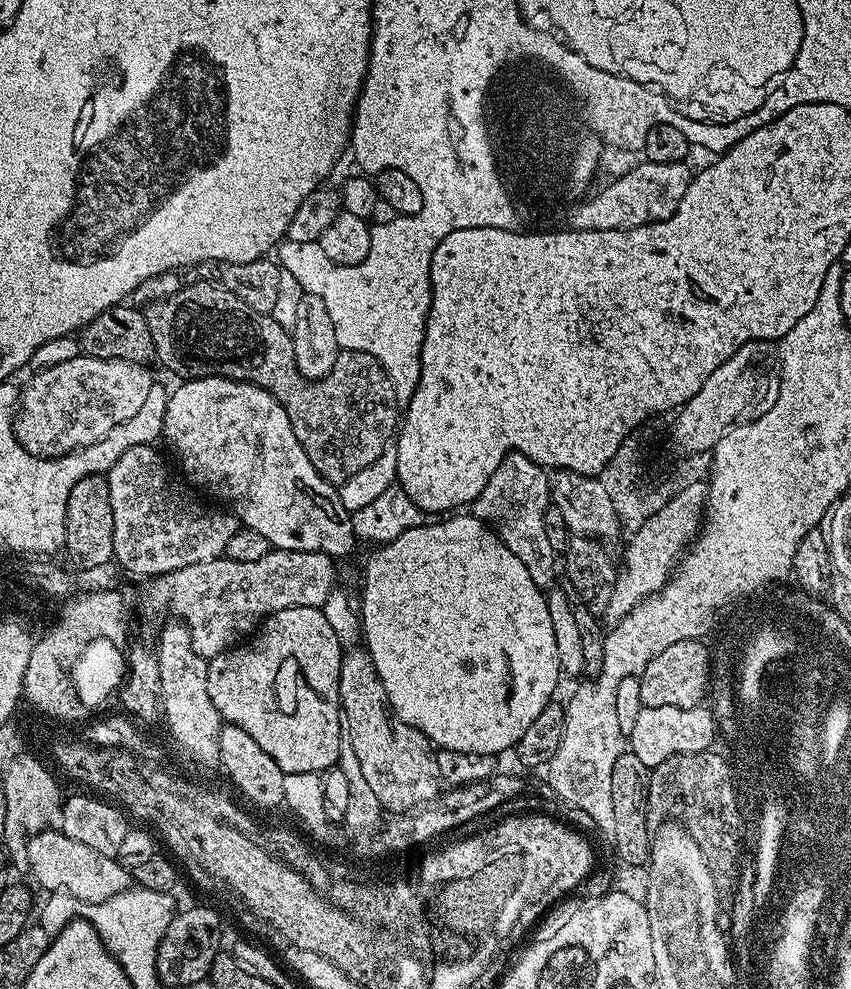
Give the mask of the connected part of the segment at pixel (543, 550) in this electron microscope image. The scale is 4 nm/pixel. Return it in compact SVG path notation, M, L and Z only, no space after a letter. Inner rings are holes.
M507 452L498 470L490 474L490 482L482 486L482 494L470 506L470 515L488 525L513 554L522 558L522 566L542 590L551 589L552 579L558 576L558 553L551 548L550 538L546 538L544 518L550 506L549 477L545 469L522 453Z

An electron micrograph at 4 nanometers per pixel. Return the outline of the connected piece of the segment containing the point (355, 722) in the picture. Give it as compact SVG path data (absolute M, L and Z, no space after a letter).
M363 647L344 652L340 663L340 699L346 739L352 744L362 766L363 777L389 813L403 813L416 805L426 805L442 792L436 752L427 736L402 722L392 712L386 690L374 670L374 662Z

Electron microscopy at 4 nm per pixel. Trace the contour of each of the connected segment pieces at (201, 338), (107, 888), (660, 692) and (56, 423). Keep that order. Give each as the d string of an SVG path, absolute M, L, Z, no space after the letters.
M200 280L197 284L185 283L176 294L173 294L165 300L151 303L143 309L146 322L150 326L150 338L154 338L154 350L156 351L156 360L164 363L174 375L180 376L184 380L197 380L198 378L206 378L207 376L221 376L222 378L230 378L231 380L241 380L247 384L258 386L262 390L272 393L272 396L282 406L282 410L286 410L286 418L290 418L290 426L294 430L294 438L298 438L298 446L302 446L302 450L306 450L306 458L310 458L310 462L314 466L314 470L318 470L318 474L322 474L322 478L326 478L334 485L342 485L350 478L354 478L354 474L358 474L358 470L366 470L366 466L370 466L374 462L374 458L378 458L393 443L394 437L398 432L398 421L401 419L402 412L396 403L396 395L394 394L394 386L390 382L390 378L386 374L386 370L380 365L377 358L372 357L368 353L362 353L358 350L341 350L338 358L334 362L334 366L330 370L330 374L326 374L321 380L307 380L307 378L296 369L294 362L294 346L289 329L283 328L275 321L271 314L267 312L257 312L251 308L249 304L242 298L235 296L230 290L226 290L224 285L219 282L211 282Z
M62 830L37 832L29 839L28 865L33 878L49 893L74 894L82 902L106 902L106 898L114 898L114 894L122 894L134 884L133 873L116 856L98 854L98 850L82 846L82 842L74 842Z
M683 639L668 646L646 666L639 676L639 696L643 707L678 706L679 709L701 707L710 692L712 683L710 648L701 639Z
M81 355L78 358L70 358L70 362L61 362L58 366L50 366L49 368L41 368L39 371L35 373L36 377L33 378L32 381L29 382L28 385L23 385L20 399L18 401L18 409L20 408L20 413L15 413L14 416L14 431L16 433L16 440L19 442L22 447L24 447L30 454L34 454L35 456L46 456L46 457L54 457L54 456L64 456L68 452L74 451L76 448L85 448L86 446L90 446L94 442L98 442L103 436L106 434L110 434L110 430L114 430L114 426L118 426L118 422L126 422L130 418L134 418L134 414L138 414L138 410L142 410L142 402L146 402L146 394L150 394L150 386L154 382L154 376L151 376L148 373L149 369L142 364L135 364L134 362L122 362L121 360L103 360L102 358L94 358L93 356Z

